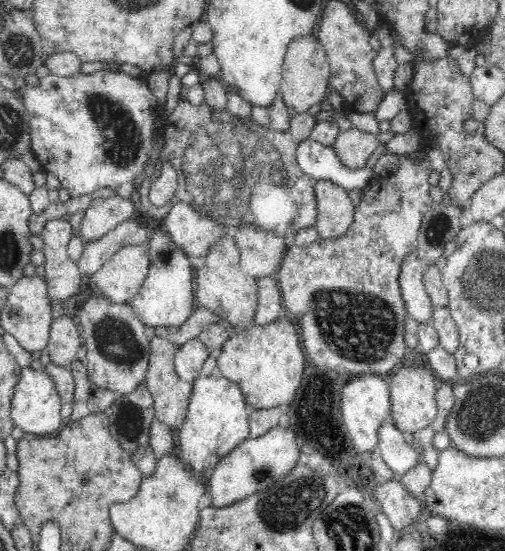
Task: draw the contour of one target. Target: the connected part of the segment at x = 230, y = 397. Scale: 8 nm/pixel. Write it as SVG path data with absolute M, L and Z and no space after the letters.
M217 373L212 376L199 374L192 384L193 388L189 396L188 414L184 423L179 426L180 431L178 432L177 444L185 466L196 472L202 472L202 470L211 470L211 464L214 460L222 458L222 456L234 450L236 446L249 437L249 418L252 409L247 404L239 384L223 378Z

